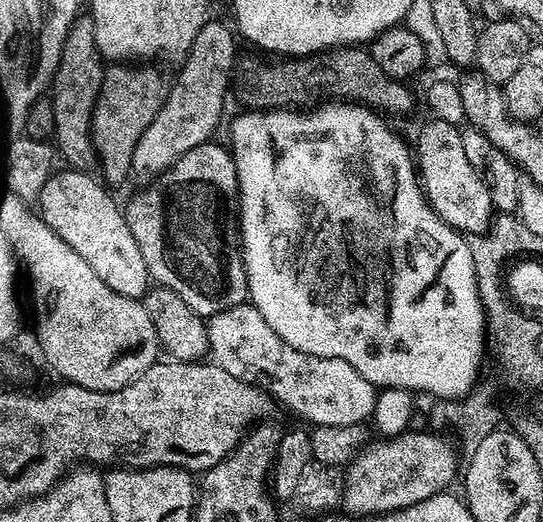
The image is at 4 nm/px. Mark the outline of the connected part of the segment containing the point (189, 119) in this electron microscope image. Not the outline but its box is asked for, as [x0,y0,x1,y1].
[133,18,238,177]

